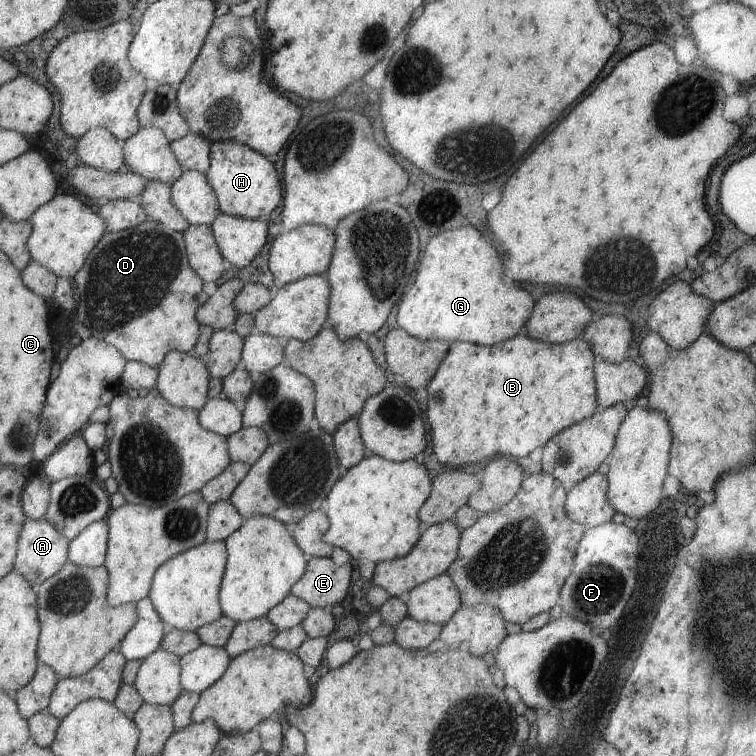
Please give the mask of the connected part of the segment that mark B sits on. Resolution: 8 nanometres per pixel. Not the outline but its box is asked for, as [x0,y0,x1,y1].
[425,336,598,468]

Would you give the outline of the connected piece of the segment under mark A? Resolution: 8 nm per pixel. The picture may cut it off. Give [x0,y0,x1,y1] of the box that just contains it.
[12,518,68,587]

